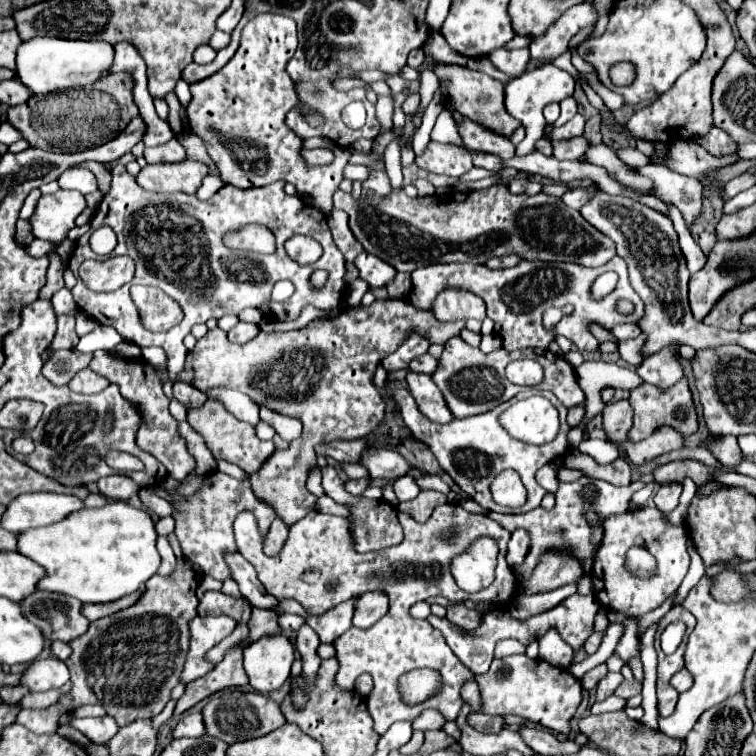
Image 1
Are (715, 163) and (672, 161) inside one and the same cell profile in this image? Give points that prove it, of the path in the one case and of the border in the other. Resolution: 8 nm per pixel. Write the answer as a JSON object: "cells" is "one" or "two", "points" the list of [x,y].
{"cells":"one","points":[[704,164]]}

